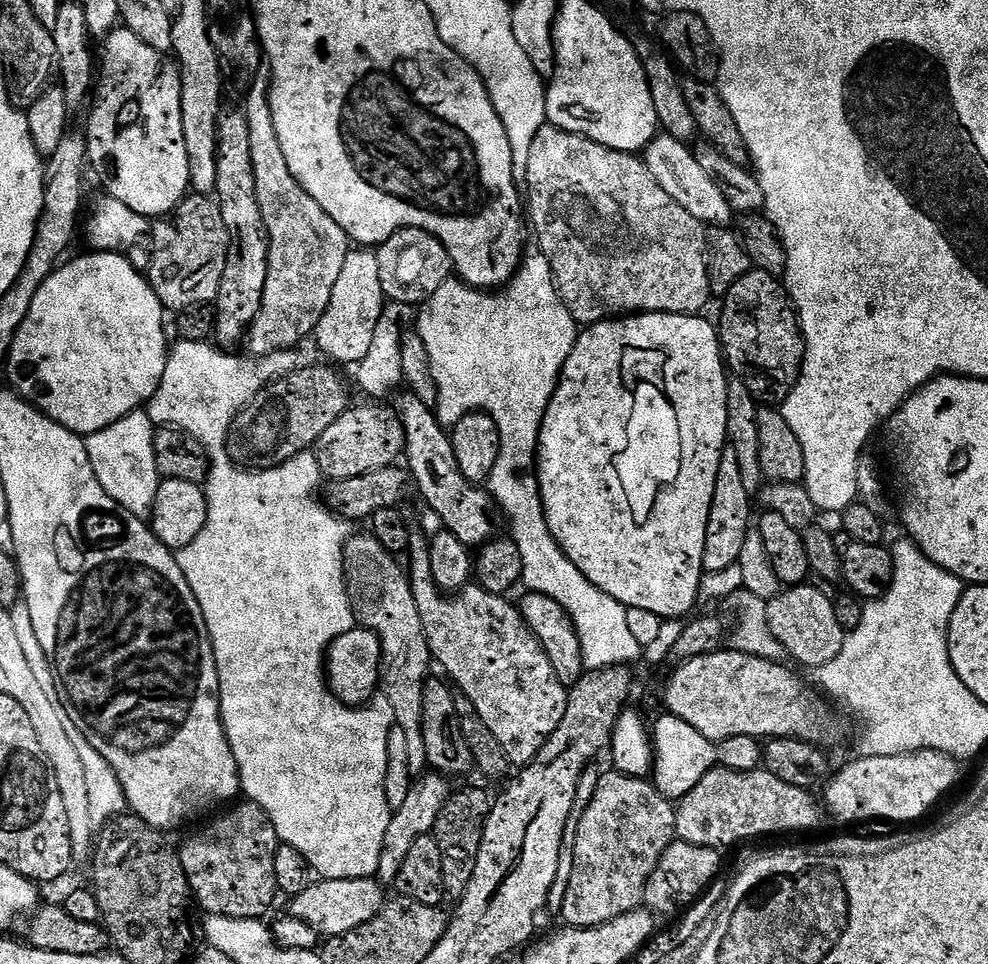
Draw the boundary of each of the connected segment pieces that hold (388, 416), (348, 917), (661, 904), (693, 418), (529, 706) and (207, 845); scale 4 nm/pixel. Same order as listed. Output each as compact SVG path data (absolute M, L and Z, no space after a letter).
M364 404L361 408L349 407L318 438L314 455L320 467L321 477L329 481L358 478L367 472L391 468L404 455L404 431L402 422L395 411L388 408L371 408Z
M338 878L337 880L317 879L302 894L291 897L290 915L305 920L321 937L350 934L350 930L358 930L366 922L370 922L386 903L385 885L379 879Z
M680 839L673 840L666 854L662 854L654 874L650 874L646 884L644 904L648 911L660 918L663 916L679 917L716 883L721 875L720 856L721 853L717 849L691 845L690 842Z
M641 312L639 314L629 314L623 318L604 320L601 324L587 325L577 335L574 350L564 364L564 375L560 383L556 385L554 394L550 398L550 406L546 410L544 421L540 427L540 446L536 449L536 477L540 483L540 497L546 514L546 526L550 526L550 534L554 534L554 538L560 549L566 554L566 558L570 558L570 562L574 562L574 566L578 566L578 570L582 570L582 574L586 574L586 578L590 578L590 582L594 582L594 586L598 586L598 590L610 594L610 598L614 598L625 608L650 610L650 614L658 614L663 621L687 617L689 615L687 612L692 607L697 607L700 599L700 580L705 576L702 550L706 550L706 522L710 518L710 502L714 498L714 482L718 478L718 466L728 439L728 431L726 430L726 390L728 389L730 376L726 371L726 361L722 355L717 325L713 321L711 324L710 321L703 320L704 318L700 314L679 316L669 312Z
M413 535L406 571L433 661L439 667L441 664L443 675L474 702L478 718L498 738L510 764L529 764L550 734L558 730L558 722L566 714L569 689L558 678L540 639L526 626L519 607L511 604L507 595L488 593L476 582L455 595L440 591L432 580L429 541L423 538Z
M252 801L241 802L243 803L231 807L228 810L230 812L208 825L184 846L182 844L179 854L183 870L186 871L187 882L191 886L193 899L199 909L201 906L207 915L257 920L267 917L268 910L276 896L278 897L274 859L280 843L274 824L270 822L266 812Z

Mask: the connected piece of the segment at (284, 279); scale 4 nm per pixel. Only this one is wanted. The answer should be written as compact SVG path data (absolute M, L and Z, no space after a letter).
M267 75L259 76L251 81L248 101L242 105L250 126L250 154L254 161L254 182L258 186L258 206L262 206L262 218L268 231L268 273L262 306L246 337L246 348L256 358L295 349L299 340L307 336L309 339L315 333L350 251L350 241L342 226L338 226L338 222L302 190L298 178L290 174L290 166L286 166L286 157L282 155L282 146L274 131L274 116L268 101L270 80Z

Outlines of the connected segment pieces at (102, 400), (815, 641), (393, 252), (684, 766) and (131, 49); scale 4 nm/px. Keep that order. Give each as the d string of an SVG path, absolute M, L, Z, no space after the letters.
M89 251L89 256L80 256L77 260L61 263L54 272L41 284L41 288L35 294L30 303L29 313L25 320L18 326L17 333L14 334L13 344L9 348L6 361L8 368L8 380L11 391L17 392L23 400L33 404L42 414L46 414L54 422L66 426L66 430L77 432L79 436L85 438L93 436L98 430L106 430L114 422L118 422L126 414L143 409L149 398L158 390L158 382L162 382L162 374L166 370L168 353L170 351L170 339L164 333L164 315L166 309L164 303L154 294L148 277L143 271L140 272L127 260L127 255L119 252L97 252Z
M805 582L791 590L781 591L779 596L768 601L768 621L770 630L774 630L774 638L782 642L785 653L793 656L798 663L805 664L809 670L815 670L838 658L838 650L842 650L846 634L842 626L838 626L838 617L834 615L833 597L810 585Z
M398 230L385 244L379 245L375 253L382 290L385 297L396 306L423 305L424 301L434 294L434 290L438 290L438 286L447 282L454 272L452 260L442 242L438 242L438 238L434 238L426 230Z
M664 714L652 728L653 771L652 781L664 797L673 802L680 801L705 777L710 769L719 763L728 769L752 771L761 767L763 749L761 743L752 736L739 736L718 745L677 716Z
M123 26L113 28L103 37L102 44L104 61L101 59L98 64L96 101L86 127L87 163L91 171L93 168L100 175L103 191L130 206L134 214L149 218L171 217L190 192L190 158L186 154L186 134L182 134L180 69L165 53L154 50L154 46L146 46L138 34Z

